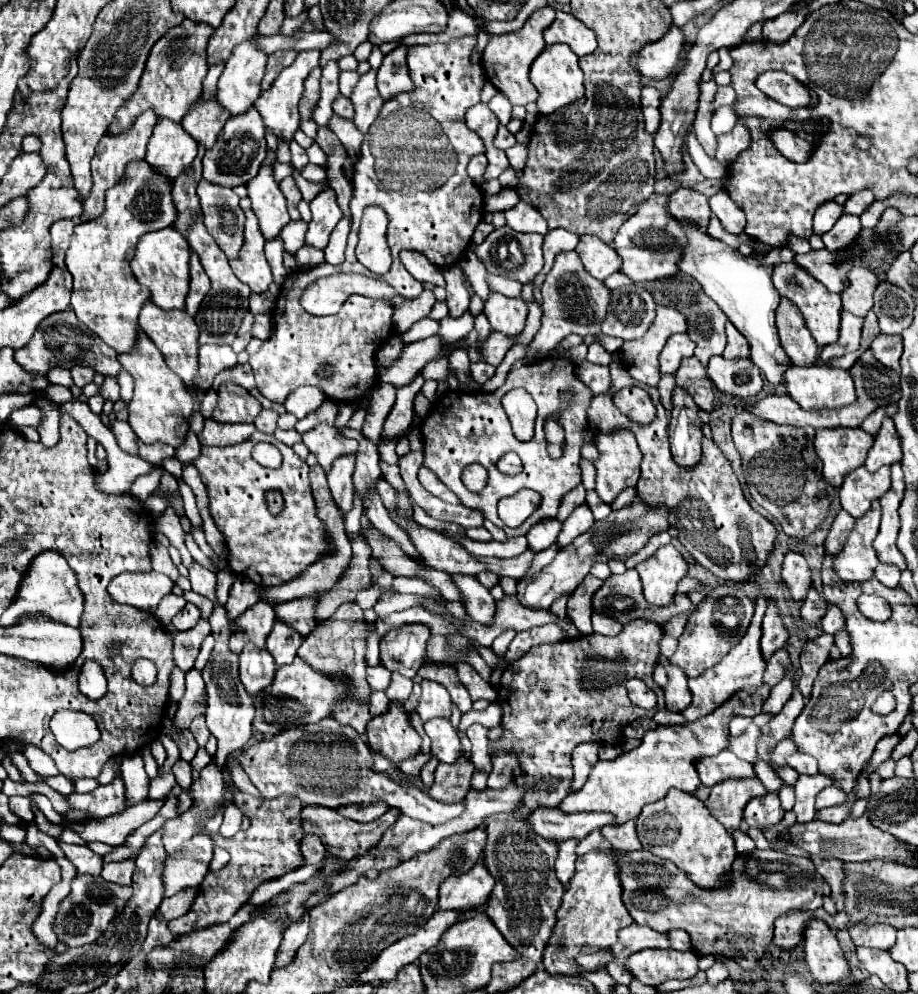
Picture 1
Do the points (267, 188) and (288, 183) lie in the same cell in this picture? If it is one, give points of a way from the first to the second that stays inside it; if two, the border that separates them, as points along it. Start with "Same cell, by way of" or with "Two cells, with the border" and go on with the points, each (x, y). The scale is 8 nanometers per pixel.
Two cells, with the border (279, 185), (282, 194), (284, 194), (284, 198), (286, 198), (287, 209), (290, 213), (291, 221)

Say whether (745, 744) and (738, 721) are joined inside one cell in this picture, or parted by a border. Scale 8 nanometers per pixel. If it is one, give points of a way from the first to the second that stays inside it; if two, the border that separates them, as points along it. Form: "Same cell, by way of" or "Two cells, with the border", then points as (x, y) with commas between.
Two cells, with the border (731, 736), (739, 737), (743, 735), (748, 726), (753, 722)

